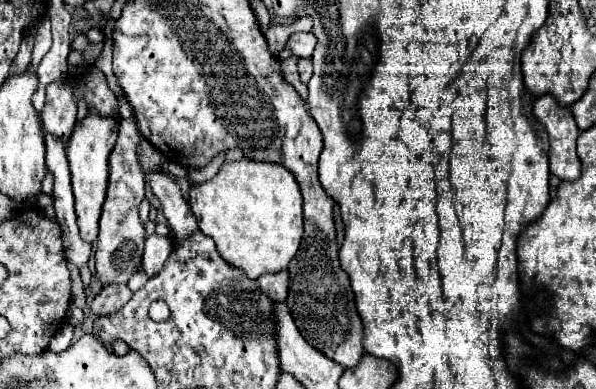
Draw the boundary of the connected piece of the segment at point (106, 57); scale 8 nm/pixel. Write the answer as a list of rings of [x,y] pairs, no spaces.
[[[105,40],[102,54],[97,58],[94,63],[94,67],[101,69],[106,76],[110,89],[119,96],[124,96],[124,92],[117,82],[117,78],[112,70],[112,50],[113,41]]]

